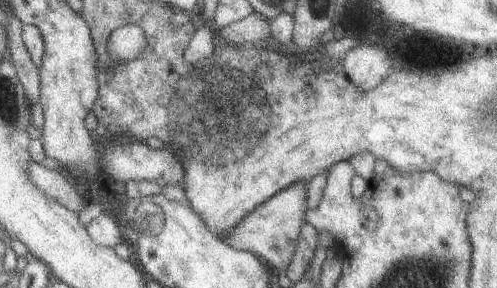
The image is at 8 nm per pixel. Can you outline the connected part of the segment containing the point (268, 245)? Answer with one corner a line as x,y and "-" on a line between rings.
298,181
288,185
266,202
259,204
250,214
247,214
224,237
224,242
233,249
246,251
255,257
263,258
267,265
273,266
277,271
286,270
291,256
296,248
301,226
304,224
306,182

